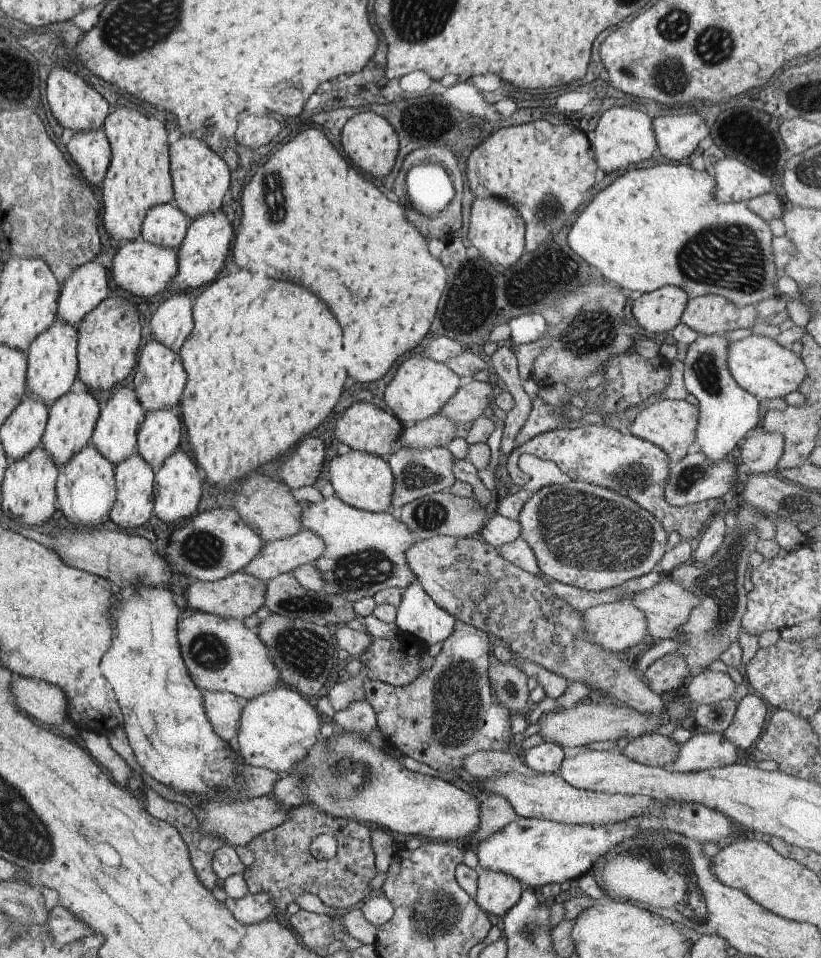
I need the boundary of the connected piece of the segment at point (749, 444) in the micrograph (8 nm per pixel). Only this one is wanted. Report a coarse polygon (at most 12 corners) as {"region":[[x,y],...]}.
{"region":[[758,428],[737,458],[749,474],[776,472],[783,439]]}

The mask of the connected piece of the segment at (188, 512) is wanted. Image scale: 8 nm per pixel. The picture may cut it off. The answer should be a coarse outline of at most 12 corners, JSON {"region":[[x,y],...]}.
{"region":[[179,448],[154,473],[152,511],[175,527],[195,514],[199,469]]}

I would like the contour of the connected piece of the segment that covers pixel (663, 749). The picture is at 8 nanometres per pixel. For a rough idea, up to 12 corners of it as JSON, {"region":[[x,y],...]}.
{"region":[[653,732],[632,739],[621,753],[639,764],[663,767],[680,745]]}

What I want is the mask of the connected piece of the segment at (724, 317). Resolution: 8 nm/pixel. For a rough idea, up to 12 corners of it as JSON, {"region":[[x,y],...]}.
{"region":[[706,294],[686,302],[680,322],[699,335],[749,328],[754,305],[735,309]]}

